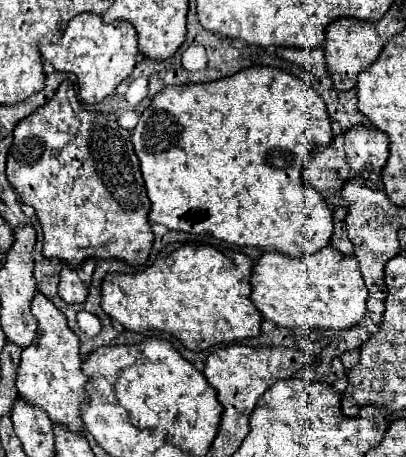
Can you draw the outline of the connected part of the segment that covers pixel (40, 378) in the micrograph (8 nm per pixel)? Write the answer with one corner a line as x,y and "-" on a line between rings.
36,292
30,308
32,308
34,318
38,320
38,334
36,334
34,344
24,348
20,354
20,364
16,372
18,394
30,400
32,404
44,408
52,422
62,422
72,432
82,432
80,430
82,428
80,404
86,400
84,384
88,378
80,370
82,356
80,356
78,336
68,328
66,316
42,292

